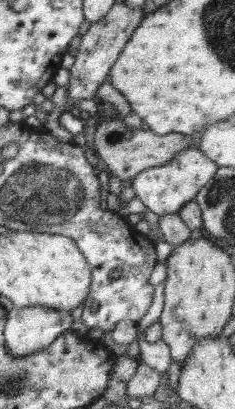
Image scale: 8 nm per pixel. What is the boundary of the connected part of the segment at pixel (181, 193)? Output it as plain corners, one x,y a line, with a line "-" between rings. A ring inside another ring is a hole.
187,148
177,153
167,162
160,166
148,167
133,176
131,188
135,197
141,200
148,211
155,215
176,214
179,208
197,195
197,191
212,179
217,171
215,162
207,159
202,151
197,148

